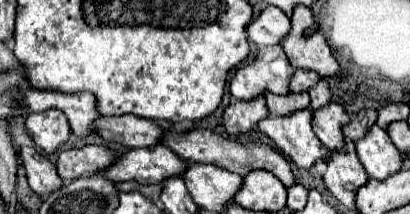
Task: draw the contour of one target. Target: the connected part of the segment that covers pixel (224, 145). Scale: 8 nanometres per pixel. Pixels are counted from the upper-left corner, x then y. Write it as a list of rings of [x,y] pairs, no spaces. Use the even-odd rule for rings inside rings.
[[[194,129],[194,131],[188,131],[188,133],[172,133],[172,131],[166,131],[162,143],[170,149],[174,149],[184,161],[192,161],[192,163],[210,163],[210,165],[216,165],[216,167],[222,167],[226,171],[232,171],[232,173],[238,173],[240,177],[246,177],[250,171],[256,171],[256,169],[264,169],[264,171],[270,171],[272,175],[276,175],[286,187],[294,185],[296,179],[290,171],[290,163],[272,147],[264,145],[264,143],[240,143],[240,141],[234,141],[234,139],[226,139],[222,135],[216,135],[208,129]]]

